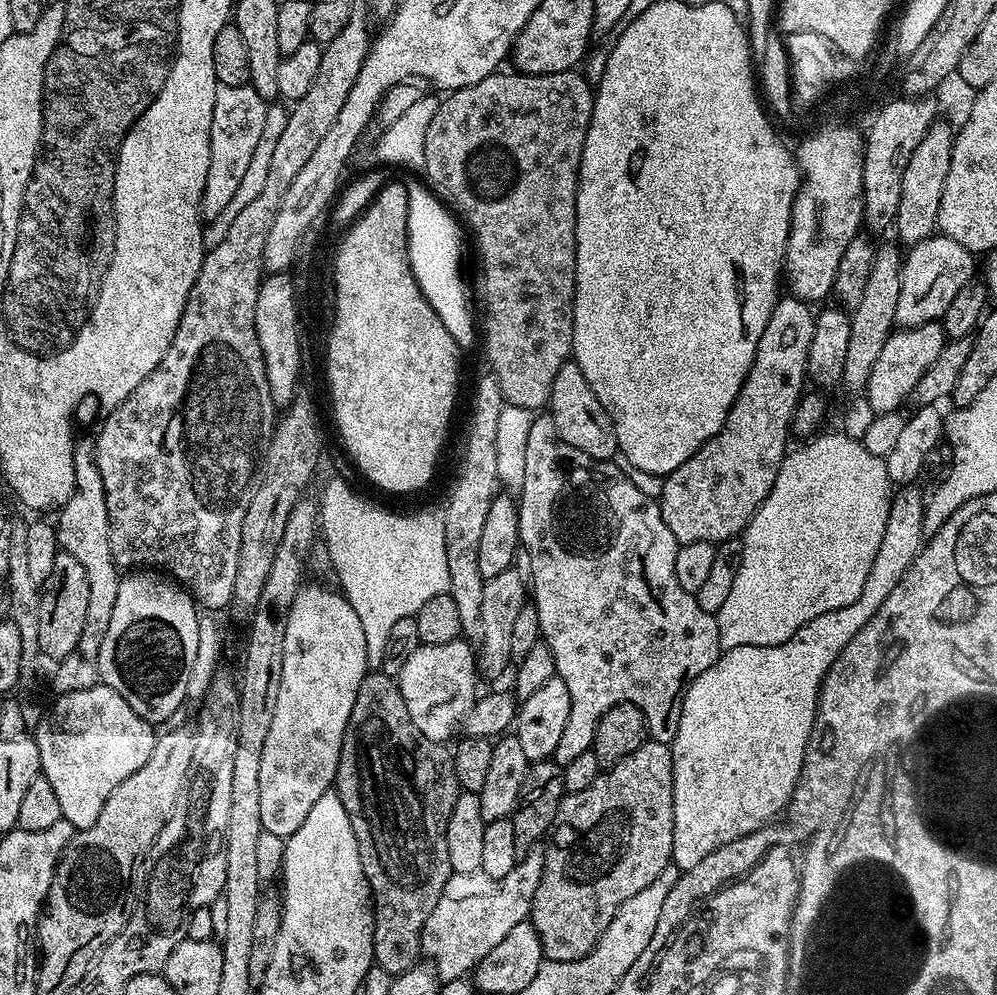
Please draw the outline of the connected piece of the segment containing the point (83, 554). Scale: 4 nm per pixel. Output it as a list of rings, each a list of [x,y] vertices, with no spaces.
[[[91,439],[80,440],[74,450],[74,490],[76,491],[70,498],[70,502],[66,502],[64,507],[59,509],[58,518],[55,517],[54,523],[56,526],[56,537],[60,543],[61,549],[70,554],[74,554],[74,558],[78,558],[78,562],[82,562],[82,570],[86,570],[86,582],[90,582],[90,599],[86,605],[86,626],[82,626],[82,638],[78,638],[78,646],[74,646],[74,650],[70,650],[70,654],[66,654],[66,658],[62,658],[53,668],[52,672],[52,688],[53,693],[63,694],[66,692],[73,692],[74,690],[90,690],[90,686],[101,683],[100,671],[98,670],[98,654],[102,650],[102,638],[106,638],[106,630],[110,627],[110,617],[114,614],[114,602],[118,598],[118,586],[122,579],[121,569],[116,563],[116,559],[112,556],[112,547],[110,546],[110,518],[106,510],[106,494],[102,490],[102,474],[98,474],[98,466],[96,465],[96,450]]]

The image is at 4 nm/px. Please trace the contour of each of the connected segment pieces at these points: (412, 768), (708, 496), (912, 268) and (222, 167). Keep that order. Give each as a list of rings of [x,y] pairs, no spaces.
[[[372,670],[362,678],[362,686],[358,686],[358,698],[354,698],[354,710],[350,710],[350,722],[344,731],[334,790],[342,798],[342,806],[346,806],[346,814],[350,814],[350,826],[354,826],[354,838],[358,838],[358,854],[362,858],[362,870],[368,879],[368,889],[372,891],[374,909],[372,959],[377,969],[381,968],[382,971],[389,972],[389,977],[392,978],[408,971],[417,963],[416,958],[421,957],[420,932],[424,928],[426,918],[430,918],[430,910],[434,910],[446,882],[454,874],[450,866],[450,853],[446,850],[446,822],[450,818],[450,810],[454,810],[454,802],[460,797],[462,789],[454,770],[452,753],[453,749],[447,743],[439,744],[426,738],[426,734],[422,734],[422,730],[418,730],[418,726],[410,722],[410,714],[402,702],[400,685],[393,677],[379,670]]]
[[[791,294],[777,299],[770,322],[766,322],[766,330],[762,330],[762,338],[758,342],[754,362],[746,374],[746,382],[742,390],[738,390],[738,398],[730,410],[728,421],[724,423],[724,429],[707,440],[690,459],[682,462],[678,470],[663,477],[664,485],[658,499],[660,513],[662,522],[670,526],[670,534],[674,534],[677,545],[690,542],[718,545],[723,540],[739,537],[758,506],[762,506],[766,494],[770,494],[774,478],[778,478],[778,470],[790,448],[788,436],[792,432],[792,415],[800,404],[800,397],[806,392],[804,380],[808,376],[810,342],[814,342],[816,329],[813,309],[808,308],[811,307],[805,301]]]
[[[933,234],[922,242],[911,245],[905,253],[900,275],[902,287],[895,311],[897,325],[916,328],[941,319],[951,299],[966,282],[973,279],[974,260],[976,258],[973,253],[943,234]]]
[[[249,83],[242,86],[217,84],[214,94],[214,118],[210,122],[210,170],[206,173],[206,190],[202,190],[200,215],[205,221],[218,218],[226,205],[234,199],[246,169],[250,167],[250,158],[254,158],[254,149],[266,123],[268,104],[252,89]]]

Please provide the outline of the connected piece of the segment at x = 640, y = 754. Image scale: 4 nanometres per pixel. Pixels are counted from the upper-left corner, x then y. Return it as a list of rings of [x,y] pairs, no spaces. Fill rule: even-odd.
[[[651,738],[634,754],[626,754],[622,762],[603,769],[586,790],[569,792],[558,806],[550,839],[544,848],[544,865],[538,890],[532,899],[530,919],[542,942],[545,960],[570,962],[585,956],[610,926],[610,918],[618,914],[618,906],[626,898],[634,898],[638,890],[650,886],[662,870],[672,863],[674,850],[674,774],[672,749]]]

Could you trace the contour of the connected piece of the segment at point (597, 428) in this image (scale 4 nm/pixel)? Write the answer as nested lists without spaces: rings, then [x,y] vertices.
[[[569,362],[562,366],[562,370],[558,370],[546,408],[562,442],[574,446],[574,450],[582,450],[582,454],[595,460],[611,461],[617,455],[616,435],[610,414],[604,409],[602,402],[598,402],[598,394],[590,390],[586,374],[582,374],[576,363]]]

